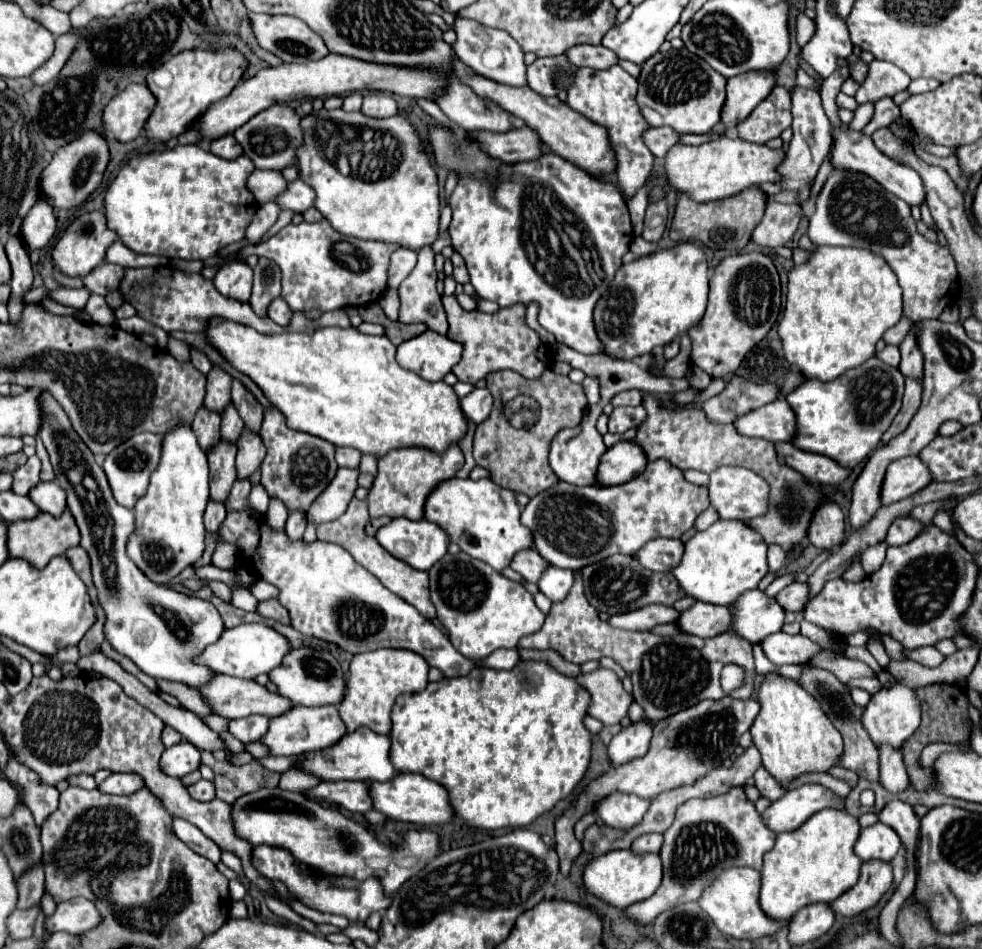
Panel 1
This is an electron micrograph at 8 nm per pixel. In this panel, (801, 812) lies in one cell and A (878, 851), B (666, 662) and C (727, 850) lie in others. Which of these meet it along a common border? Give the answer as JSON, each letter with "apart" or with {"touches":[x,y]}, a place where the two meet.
{"A":"apart","B":"apart","C":{"touches":[767,825]}}

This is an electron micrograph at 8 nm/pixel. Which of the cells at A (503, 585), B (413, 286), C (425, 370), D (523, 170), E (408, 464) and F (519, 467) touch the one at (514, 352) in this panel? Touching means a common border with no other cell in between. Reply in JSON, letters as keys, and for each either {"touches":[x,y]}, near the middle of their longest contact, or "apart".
{"A":"apart","B":{"touches":[446,314]},"C":{"touches":[462,349]},"D":{"touches":[514,304]},"E":"apart","F":{"touches":[518,373]}}

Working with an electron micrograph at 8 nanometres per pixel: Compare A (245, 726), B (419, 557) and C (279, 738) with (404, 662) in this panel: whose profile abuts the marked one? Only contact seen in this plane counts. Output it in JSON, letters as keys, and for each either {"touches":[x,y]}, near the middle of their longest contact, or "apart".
{"A":"apart","B":"apart","C":{"touches":[341,719]}}

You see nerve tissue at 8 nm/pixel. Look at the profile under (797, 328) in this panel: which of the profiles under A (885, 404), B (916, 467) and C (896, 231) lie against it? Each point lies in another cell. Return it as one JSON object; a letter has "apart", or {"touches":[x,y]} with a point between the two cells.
{"A":{"touches":[842,373]},"B":"apart","C":{"touches":[880,256]}}

